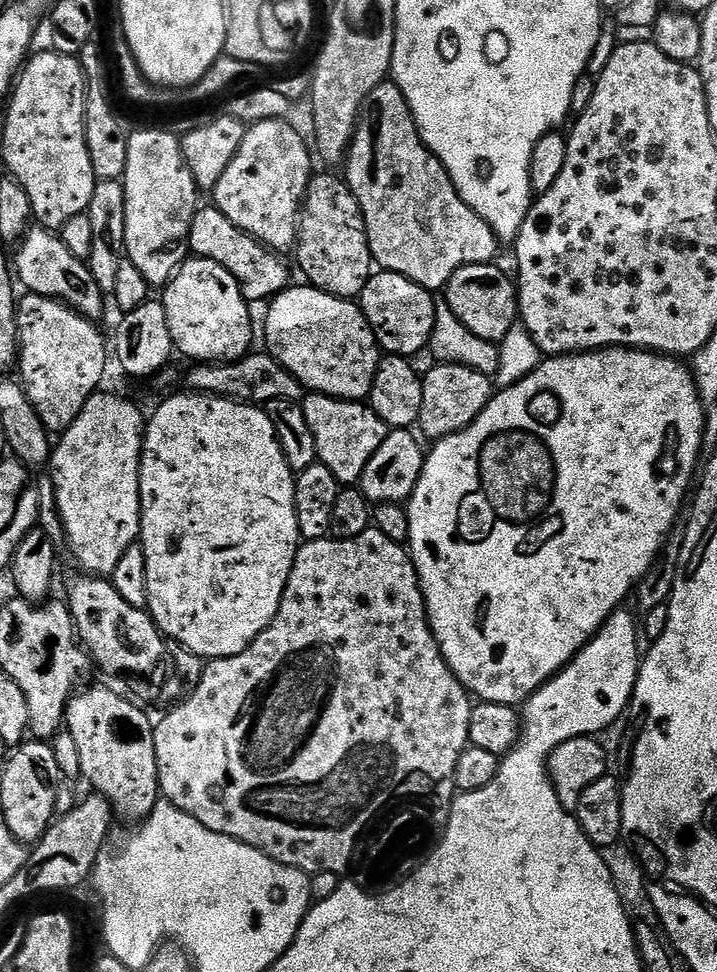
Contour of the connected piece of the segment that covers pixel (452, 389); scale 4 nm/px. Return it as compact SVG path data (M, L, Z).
M436 362L432 366L429 372L423 373L424 393L418 428L429 436L429 441L435 442L470 427L492 399L494 384L489 377L466 365Z

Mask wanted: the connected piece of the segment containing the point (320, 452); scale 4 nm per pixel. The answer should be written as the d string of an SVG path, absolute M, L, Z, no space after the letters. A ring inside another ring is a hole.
M321 392L305 395L302 401L306 425L314 436L316 459L338 478L341 486L352 486L359 481L366 470L370 458L378 454L378 446L386 442L389 427L367 404L358 400L340 400L337 396L327 396Z

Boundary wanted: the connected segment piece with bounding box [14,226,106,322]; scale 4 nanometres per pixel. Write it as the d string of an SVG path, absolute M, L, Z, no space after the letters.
M32 226L23 240L19 241L17 248L20 249L14 252L14 272L19 283L24 283L31 295L61 300L66 307L73 308L86 319L99 321L99 316L104 312L106 294L98 286L98 282L94 282L94 274L88 269L87 263L70 254L61 236L43 226Z

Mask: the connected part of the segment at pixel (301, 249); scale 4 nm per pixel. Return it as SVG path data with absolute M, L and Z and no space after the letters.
M313 175L308 181L308 195L304 197L300 223L298 225L298 239L294 245L296 260L304 271L304 276L309 285L322 290L331 296L340 296L343 300L355 301L362 294L366 282L374 274L374 261L364 215L360 203L348 189L347 183L336 176Z

